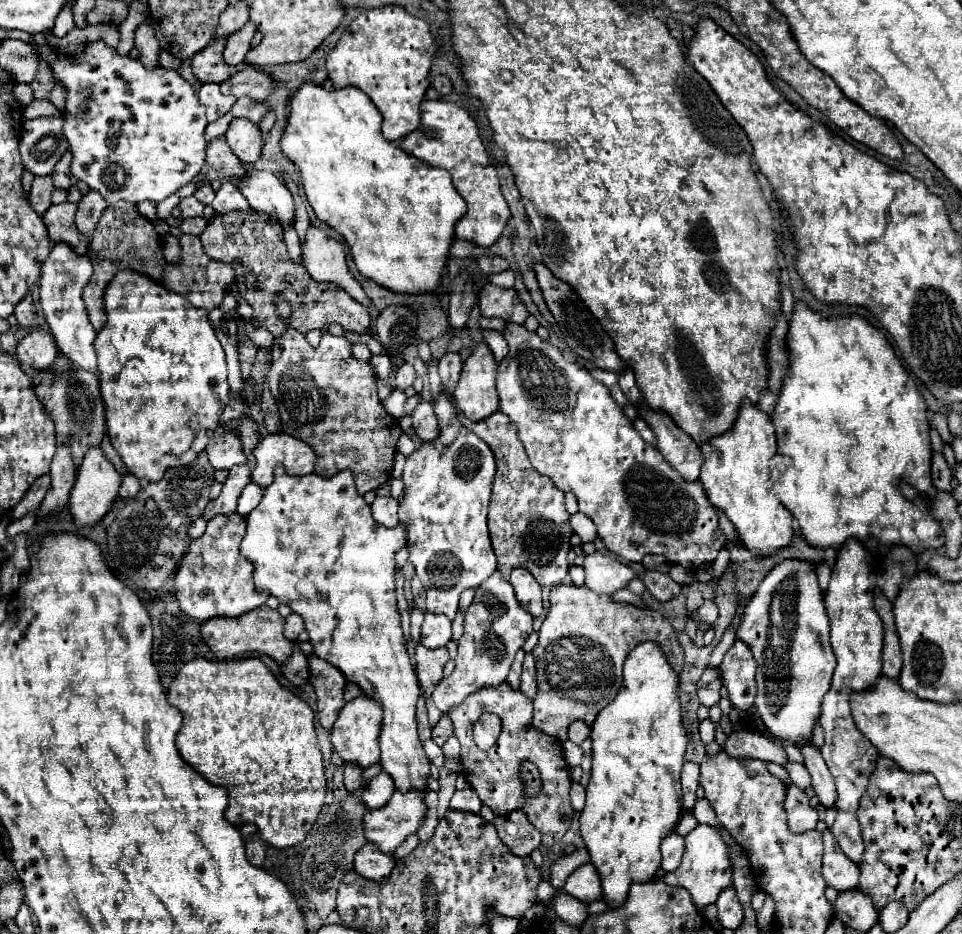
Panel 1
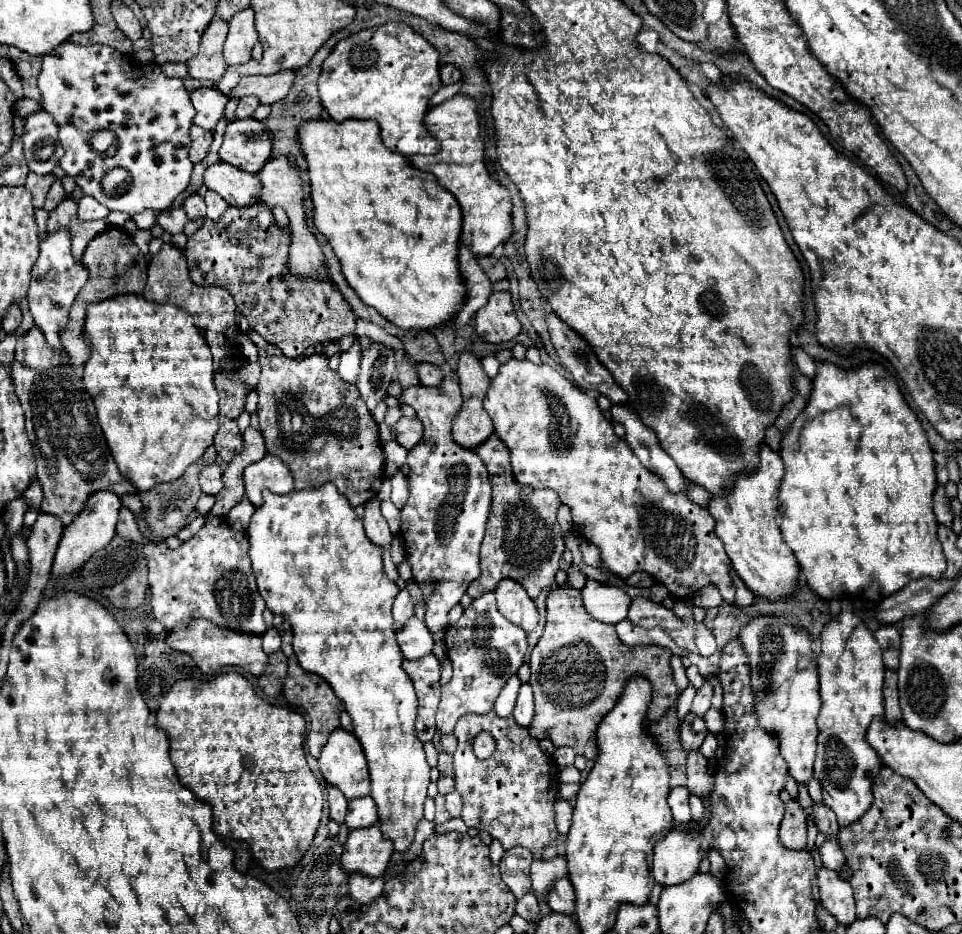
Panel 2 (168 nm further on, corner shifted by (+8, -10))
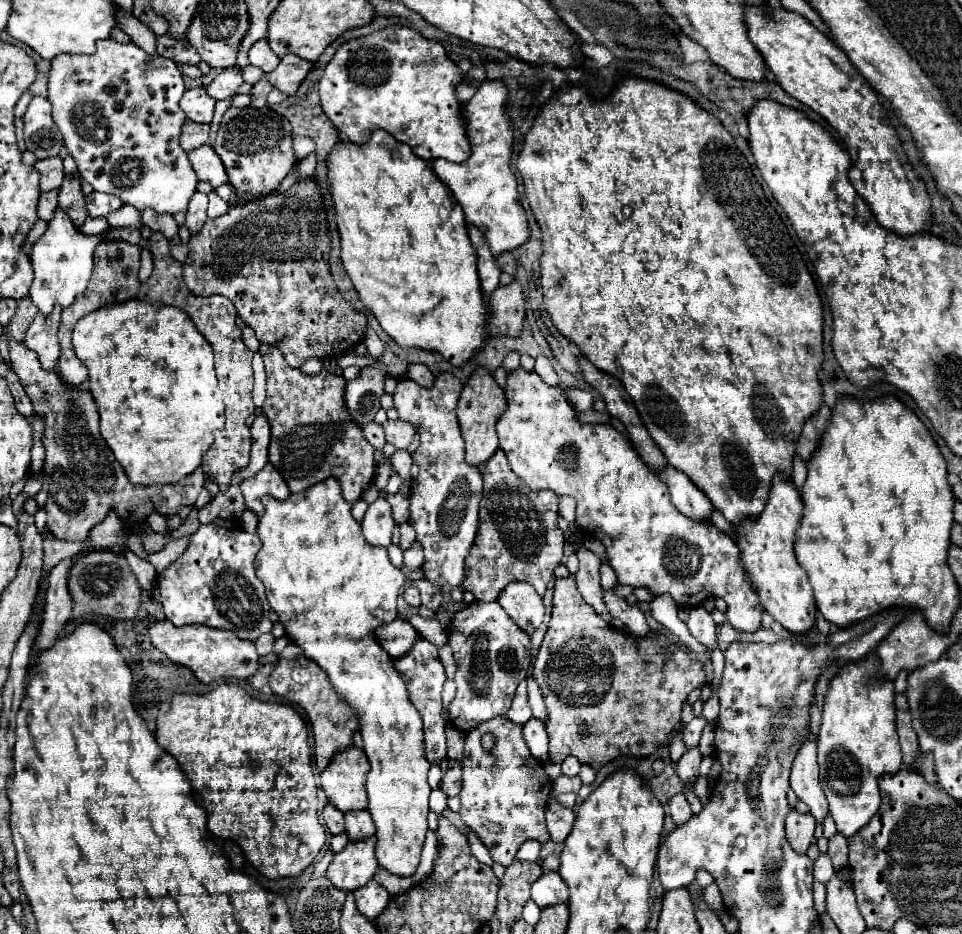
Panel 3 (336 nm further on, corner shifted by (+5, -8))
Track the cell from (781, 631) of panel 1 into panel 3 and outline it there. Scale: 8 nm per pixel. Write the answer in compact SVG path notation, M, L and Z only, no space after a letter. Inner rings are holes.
M808 737L798 751L792 775L790 775L792 791L798 795L800 801L804 801L810 809L810 815L816 819L816 823L824 823L828 815L828 801L822 793L819 781L819 767L816 761L816 739Z

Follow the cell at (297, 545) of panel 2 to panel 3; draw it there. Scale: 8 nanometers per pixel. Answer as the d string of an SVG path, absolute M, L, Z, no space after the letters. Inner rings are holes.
M334 477L306 489L306 493L292 493L288 499L284 501L278 501L274 497L264 497L262 499L262 505L266 509L266 513L260 517L260 523L258 523L258 535L260 535L260 541L262 541L262 549L260 553L256 555L256 573L258 573L258 579L264 583L266 587L266 597L268 597L268 603L270 607L278 613L280 617L280 623L284 625L286 633L290 635L290 639L306 653L308 659L312 659L314 663L318 663L330 677L334 689L346 699L348 705L352 705L358 715L360 715L360 733L362 733L362 739L364 739L364 753L368 757L368 763L370 763L370 773L368 773L368 783L366 783L366 789L368 789L368 811L372 815L372 821L376 825L376 859L378 859L378 865L382 869L386 869L388 873L392 875L398 875L398 877L410 877L414 875L414 871L418 869L418 863L420 863L420 855L422 855L422 847L424 847L424 839L426 839L426 831L428 831L428 797L430 797L430 785L426 781L426 775L428 775L428 769L430 769L430 763L428 759L424 757L424 743L422 743L422 719L420 719L420 713L416 711L416 707L410 703L408 699L408 691L406 691L406 683L404 679L394 671L394 665L392 665L392 657L378 645L376 637L374 637L374 629L384 625L384 623L390 623L398 617L396 613L396 597L398 597L398 591L400 587L406 583L406 575L396 569L390 559L388 559L388 551L384 547L372 547L366 543L366 539L362 537L362 531L360 531L360 525L358 521L352 517L350 513L350 503L342 497L340 493L340 485L338 481L334 481Z

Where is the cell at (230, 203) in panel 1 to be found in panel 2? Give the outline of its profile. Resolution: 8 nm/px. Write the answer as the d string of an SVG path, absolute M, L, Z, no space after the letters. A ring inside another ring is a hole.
M209 191L205 195L205 203L207 203L207 219L211 219L211 221L217 221L229 207L219 195L215 195L215 191Z

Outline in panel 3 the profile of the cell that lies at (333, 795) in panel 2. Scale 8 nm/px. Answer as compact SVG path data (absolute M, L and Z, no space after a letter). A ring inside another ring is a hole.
M328 803L322 811L322 817L324 817L324 823L332 835L344 833L344 813L340 813L334 805Z

